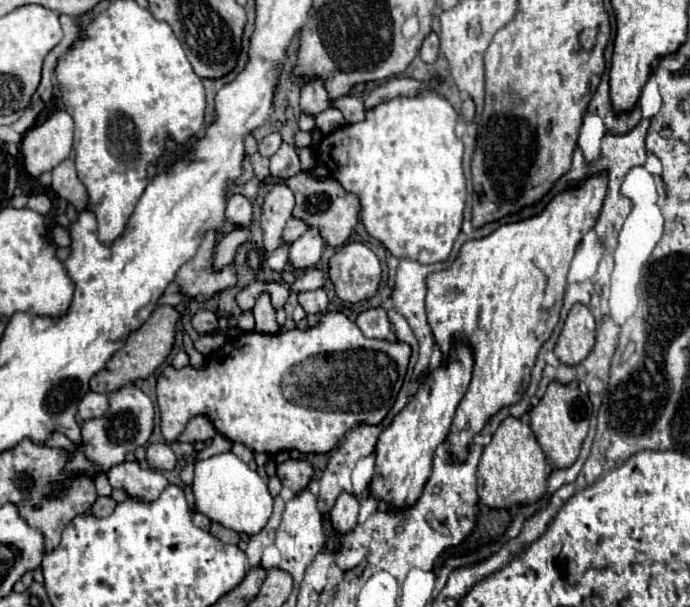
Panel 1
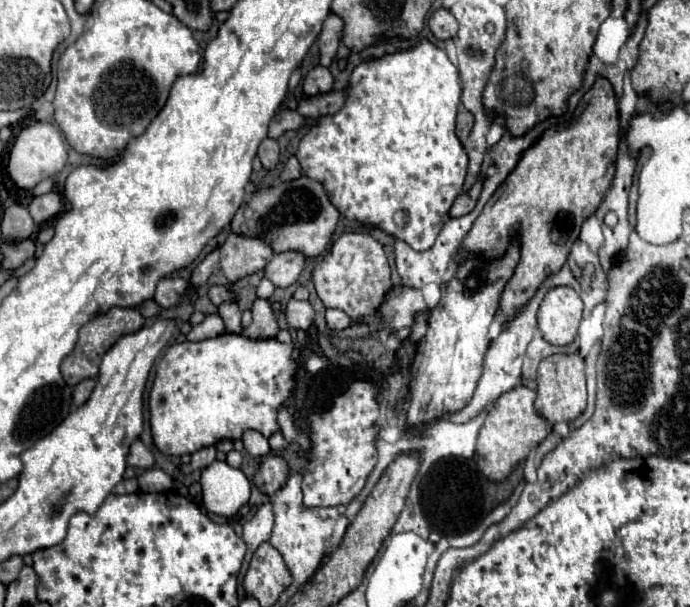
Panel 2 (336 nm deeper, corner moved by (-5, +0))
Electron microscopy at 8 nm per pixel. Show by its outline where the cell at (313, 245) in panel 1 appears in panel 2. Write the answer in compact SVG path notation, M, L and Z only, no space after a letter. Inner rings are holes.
M295 251L277 253L265 267L265 279L269 279L275 287L289 287L297 281L303 265L305 257L301 253Z

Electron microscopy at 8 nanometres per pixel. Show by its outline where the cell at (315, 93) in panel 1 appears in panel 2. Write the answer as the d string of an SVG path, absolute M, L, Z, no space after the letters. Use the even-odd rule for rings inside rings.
M329 13L323 23L321 35L319 35L319 51L321 51L321 65L323 67L329 67L333 61L339 41L341 41L341 31L343 31L343 19L335 13Z

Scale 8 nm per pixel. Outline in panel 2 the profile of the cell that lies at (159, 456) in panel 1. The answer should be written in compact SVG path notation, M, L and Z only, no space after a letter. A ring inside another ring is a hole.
M137 439L135 443L131 443L131 451L129 451L129 455L127 455L127 463L129 463L131 467L149 469L149 467L153 467L155 459L153 459L151 451Z

